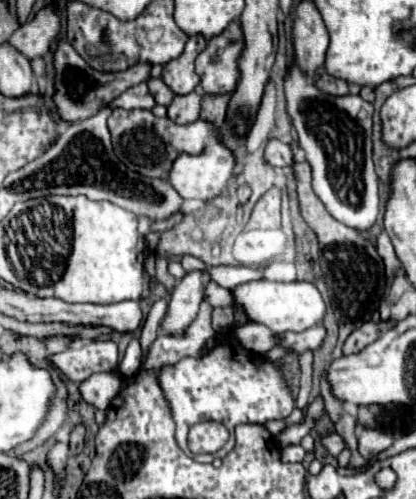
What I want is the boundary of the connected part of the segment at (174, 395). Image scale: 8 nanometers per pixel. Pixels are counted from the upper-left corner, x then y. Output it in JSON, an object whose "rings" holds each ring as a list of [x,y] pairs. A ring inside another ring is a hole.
{"rings":[[[229,333],[221,343],[217,343],[203,357],[185,357],[175,367],[163,367],[159,375],[161,387],[171,403],[171,411],[177,423],[175,439],[179,447],[195,461],[211,463],[215,457],[225,457],[235,447],[235,427],[239,423],[259,423],[265,425],[271,419],[285,419],[295,407],[295,399],[289,383],[283,379],[277,363],[269,359],[255,361],[255,355],[247,351],[233,333]],[[201,421],[219,421],[231,433],[231,439],[223,449],[211,455],[193,455],[187,447],[187,431],[191,425]]]}

